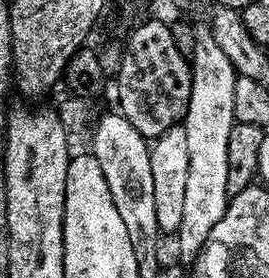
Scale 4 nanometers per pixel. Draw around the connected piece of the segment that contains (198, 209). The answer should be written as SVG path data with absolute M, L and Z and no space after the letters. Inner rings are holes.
M196 27L195 34L196 46L189 52L192 90L189 94L187 112L181 121L189 149L189 174L185 185L181 226L177 233L179 252L187 262L194 261L198 256L199 251L205 246L205 238L209 238L213 226L221 222L227 209L229 134L237 123L233 110L233 86L237 75L235 68L229 62L229 58L225 58L221 46L217 46L210 27Z

